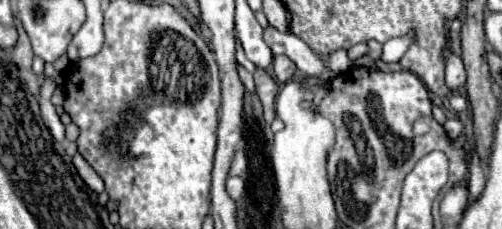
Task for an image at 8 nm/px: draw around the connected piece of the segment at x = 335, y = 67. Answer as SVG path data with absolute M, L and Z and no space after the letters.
M344 49L334 50L332 54L328 54L328 58L324 58L324 64L332 74L346 72L352 66L352 62L350 62L350 58Z

